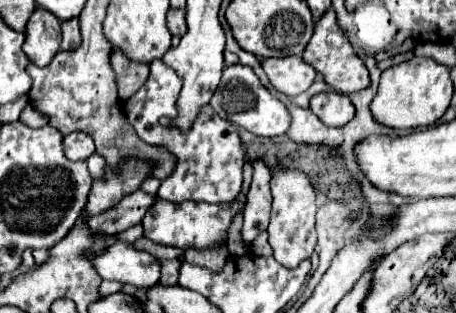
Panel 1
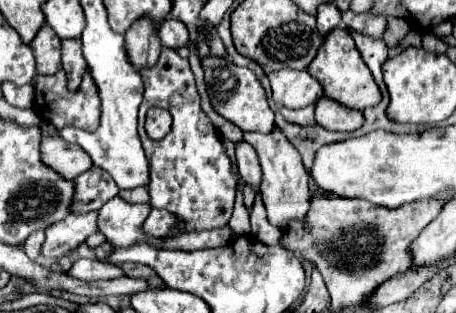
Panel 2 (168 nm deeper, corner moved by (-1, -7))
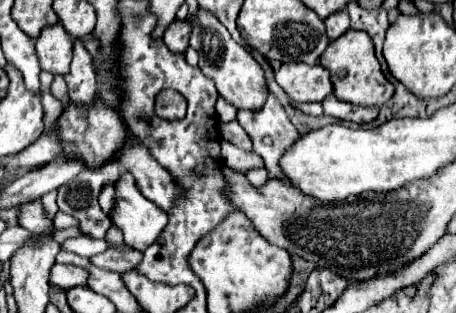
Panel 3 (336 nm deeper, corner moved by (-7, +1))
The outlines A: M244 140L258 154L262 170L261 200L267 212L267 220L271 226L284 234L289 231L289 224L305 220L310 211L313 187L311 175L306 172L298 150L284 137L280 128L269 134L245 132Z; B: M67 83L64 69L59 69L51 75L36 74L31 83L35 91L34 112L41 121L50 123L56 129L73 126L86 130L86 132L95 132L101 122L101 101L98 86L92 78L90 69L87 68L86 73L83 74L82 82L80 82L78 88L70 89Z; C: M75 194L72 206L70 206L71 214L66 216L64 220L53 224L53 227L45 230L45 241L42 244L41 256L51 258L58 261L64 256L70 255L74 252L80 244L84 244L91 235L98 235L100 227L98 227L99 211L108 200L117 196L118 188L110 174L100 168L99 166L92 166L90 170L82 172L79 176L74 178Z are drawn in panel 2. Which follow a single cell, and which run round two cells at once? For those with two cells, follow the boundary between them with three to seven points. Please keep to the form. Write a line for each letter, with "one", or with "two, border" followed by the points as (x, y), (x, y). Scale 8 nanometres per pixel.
A: one
B: one
C: two, border (98, 211), (93, 209), (85, 213), (71, 214)

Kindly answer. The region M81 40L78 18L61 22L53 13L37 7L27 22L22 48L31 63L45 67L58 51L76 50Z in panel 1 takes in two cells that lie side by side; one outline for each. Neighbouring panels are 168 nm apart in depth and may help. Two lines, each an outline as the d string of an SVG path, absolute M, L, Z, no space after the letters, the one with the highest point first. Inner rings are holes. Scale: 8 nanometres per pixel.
M37 7L26 25L26 39L22 46L25 56L37 67L45 67L60 51L61 40L61 20Z
M78 18L62 22L62 40L60 50L76 50L81 45L82 35Z

